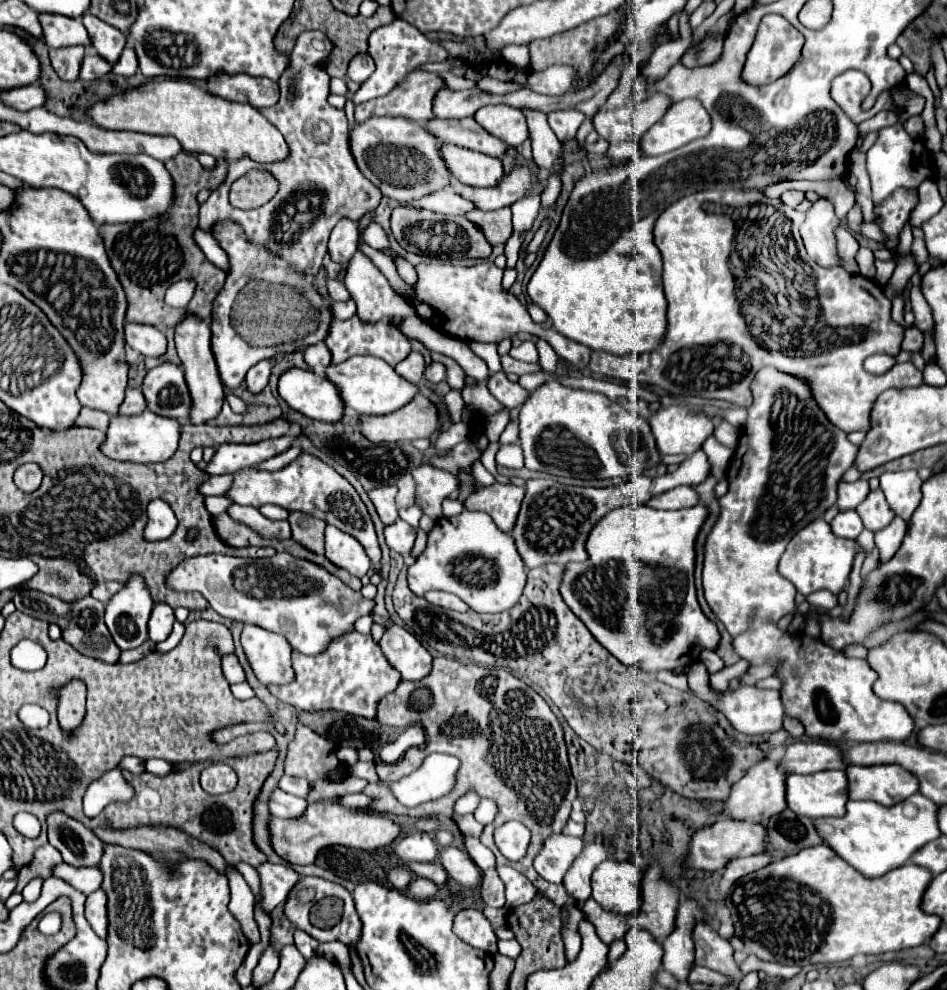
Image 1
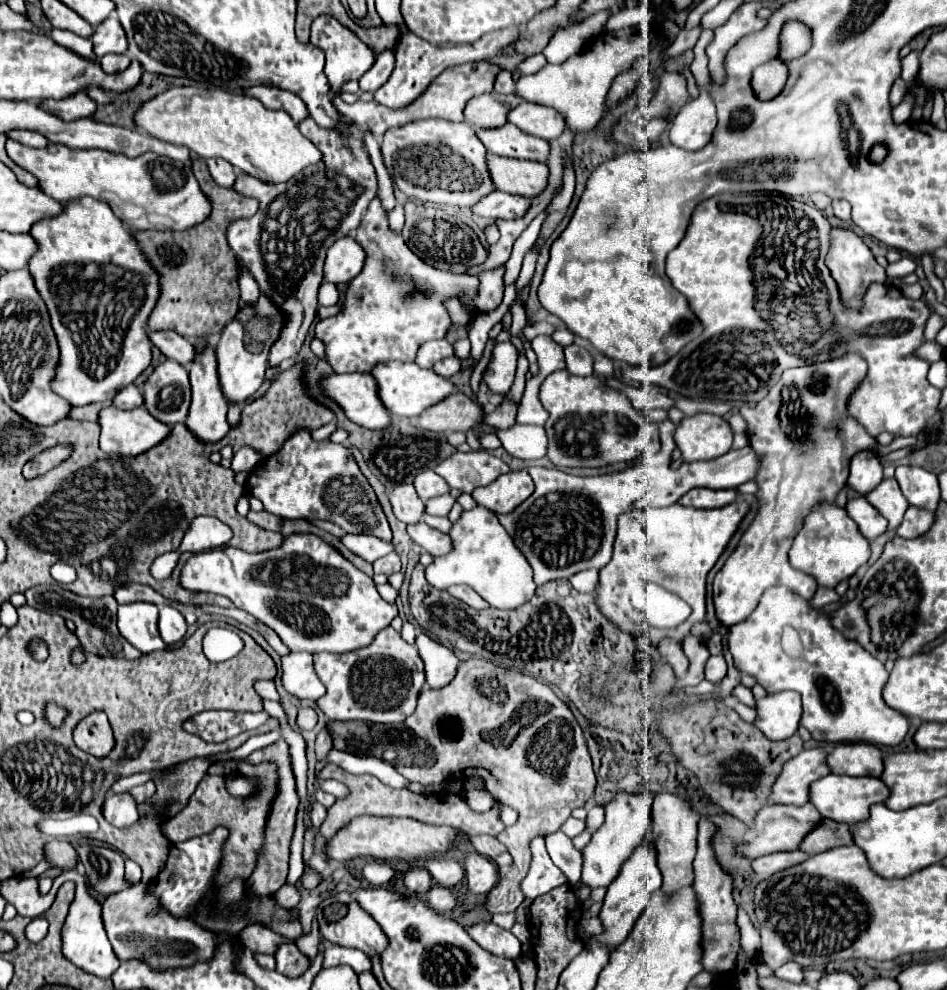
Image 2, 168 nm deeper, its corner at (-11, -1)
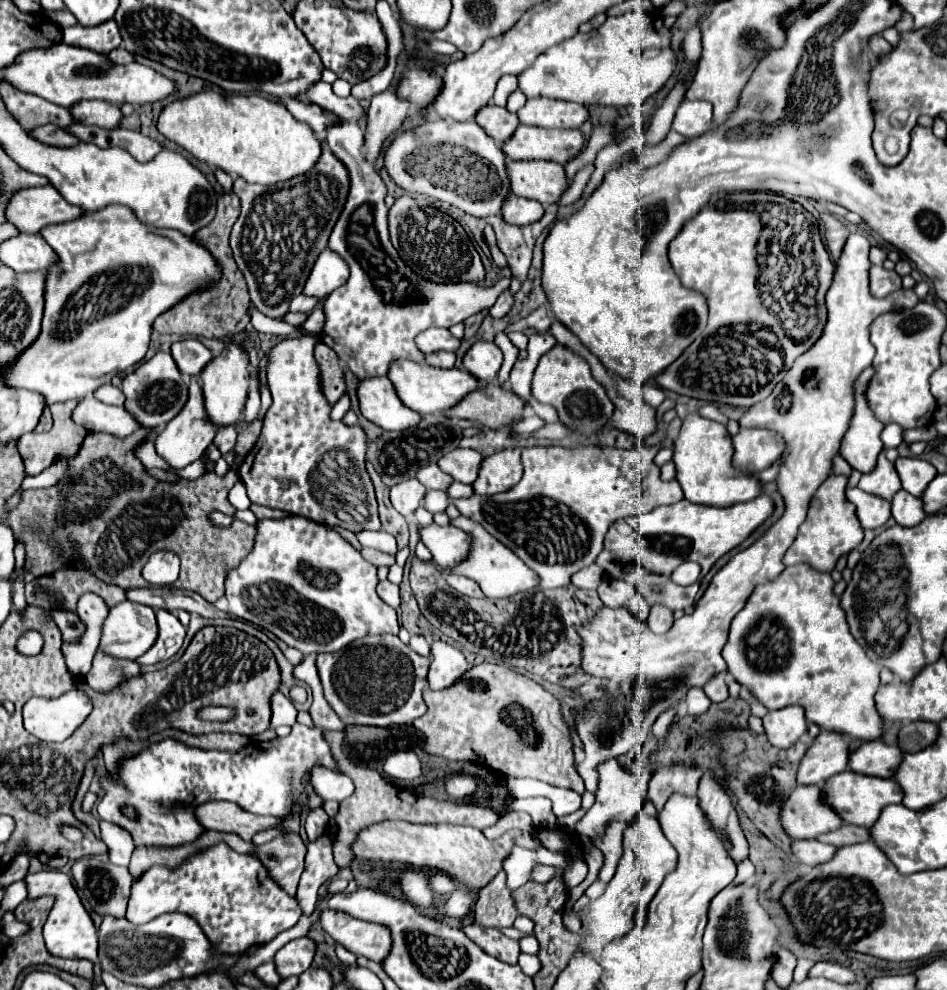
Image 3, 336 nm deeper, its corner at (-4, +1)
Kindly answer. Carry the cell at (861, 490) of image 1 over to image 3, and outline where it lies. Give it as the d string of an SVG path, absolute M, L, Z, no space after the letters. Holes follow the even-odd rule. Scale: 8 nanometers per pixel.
M866 368L856 380L856 412L852 416L852 424L842 440L840 456L858 472L868 474L876 468L876 460L882 452L880 432L884 424L880 424L864 402L864 388L874 374L872 368Z

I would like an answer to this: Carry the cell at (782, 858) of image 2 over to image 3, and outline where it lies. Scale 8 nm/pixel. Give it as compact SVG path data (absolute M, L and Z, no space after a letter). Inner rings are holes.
M796 840L792 846L792 856L796 858L798 864L812 864L818 866L826 860L832 858L832 854L836 852L836 846L828 846L816 840Z

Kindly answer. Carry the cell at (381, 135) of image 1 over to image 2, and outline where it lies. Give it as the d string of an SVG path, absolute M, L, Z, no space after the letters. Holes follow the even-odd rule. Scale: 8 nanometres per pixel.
M419 120L405 124L403 128L393 128L385 134L383 146L383 160L393 176L397 188L421 202L433 202L433 204L451 204L459 208L473 208L483 196L491 194L495 190L493 180L489 180L489 168L487 168L487 148L477 138L477 130L467 122L449 122L449 120Z

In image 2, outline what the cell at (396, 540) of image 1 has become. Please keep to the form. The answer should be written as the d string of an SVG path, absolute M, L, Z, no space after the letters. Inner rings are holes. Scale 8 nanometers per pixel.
M417 522L417 524L407 526L407 532L415 544L419 544L425 552L429 552L433 556L445 556L453 548L451 536L427 526L425 522Z

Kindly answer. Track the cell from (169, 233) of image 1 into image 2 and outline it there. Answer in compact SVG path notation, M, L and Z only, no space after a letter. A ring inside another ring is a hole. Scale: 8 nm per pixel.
M193 162L193 174L201 182L201 190L211 198L213 212L199 228L187 232L135 232L139 246L147 252L151 264L161 274L161 296L149 318L149 330L173 330L185 338L221 334L225 324L239 312L239 260L227 244L227 226L239 218L257 212L257 202L241 196L233 188L221 188L209 174L205 162Z

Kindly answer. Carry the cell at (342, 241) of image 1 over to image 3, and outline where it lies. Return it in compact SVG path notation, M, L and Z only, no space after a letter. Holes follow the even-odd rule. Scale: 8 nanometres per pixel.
M326 248L318 256L318 260L306 280L304 294L326 298L346 280L348 280L348 264L344 262L344 258L340 258L338 254L332 254L332 250Z

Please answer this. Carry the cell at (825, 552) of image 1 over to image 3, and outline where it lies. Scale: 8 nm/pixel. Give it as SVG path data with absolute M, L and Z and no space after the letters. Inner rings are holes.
M830 474L820 484L820 488L814 492L814 496L810 500L808 516L800 524L796 540L792 542L792 546L784 554L784 564L786 566L794 566L794 564L804 562L804 564L812 566L814 570L832 572L834 566L836 566L836 560L842 554L850 554L854 548L858 548L858 544L864 538L864 532L862 532L862 526L860 526L860 522L856 518L854 506L844 496L846 482L848 480L844 476Z

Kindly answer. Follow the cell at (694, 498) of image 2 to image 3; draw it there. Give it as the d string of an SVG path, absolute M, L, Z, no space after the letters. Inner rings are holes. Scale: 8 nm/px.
M688 414L674 442L676 478L682 486L684 498L694 504L706 504L706 506L718 506L718 508L726 508L726 506L756 498L762 490L762 484L754 476L746 476L734 470L730 464L732 454L734 454L732 438L726 426L714 420L706 420L700 414Z

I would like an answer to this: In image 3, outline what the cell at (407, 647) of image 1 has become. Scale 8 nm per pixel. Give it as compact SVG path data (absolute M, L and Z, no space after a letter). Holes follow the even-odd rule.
M442 640L432 642L430 654L432 654L432 664L428 670L428 686L432 690L448 688L460 678L460 674L468 670L464 654Z

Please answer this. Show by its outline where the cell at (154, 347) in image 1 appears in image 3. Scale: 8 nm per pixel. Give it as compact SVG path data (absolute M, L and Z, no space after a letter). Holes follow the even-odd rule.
M186 338L172 344L172 358L184 376L192 376L202 372L202 368L210 362L212 352L200 340Z

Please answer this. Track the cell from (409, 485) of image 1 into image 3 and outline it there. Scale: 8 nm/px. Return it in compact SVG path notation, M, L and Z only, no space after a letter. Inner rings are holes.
M428 464L420 468L416 474L416 480L424 484L426 490L448 490L448 486L452 484L452 478L444 474L436 464Z

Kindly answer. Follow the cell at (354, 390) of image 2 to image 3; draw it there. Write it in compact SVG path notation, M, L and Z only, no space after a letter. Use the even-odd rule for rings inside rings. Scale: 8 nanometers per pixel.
M364 378L356 386L360 414L384 430L406 430L414 426L420 416L408 410L396 396L388 378Z

